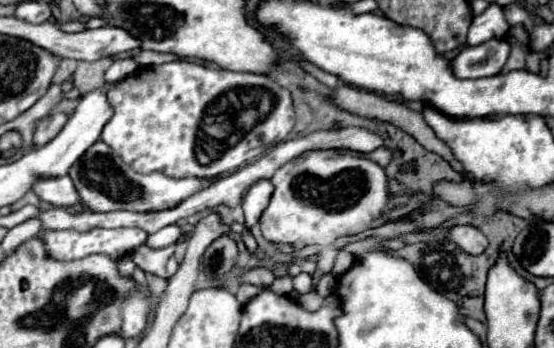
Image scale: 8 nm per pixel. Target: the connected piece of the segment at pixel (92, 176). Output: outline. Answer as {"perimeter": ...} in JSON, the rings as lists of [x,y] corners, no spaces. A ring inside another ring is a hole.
{"perimeter":[[[94,142],[76,164],[70,168],[70,178],[80,192],[82,202],[92,208],[94,212],[112,212],[112,210],[130,210],[130,212],[160,212],[160,210],[170,210],[176,208],[182,200],[188,196],[206,190],[208,186],[214,184],[212,178],[186,178],[186,180],[176,180],[168,178],[160,172],[152,174],[140,174],[132,172],[104,142]],[[96,188],[106,188],[106,194],[96,190]]]}

